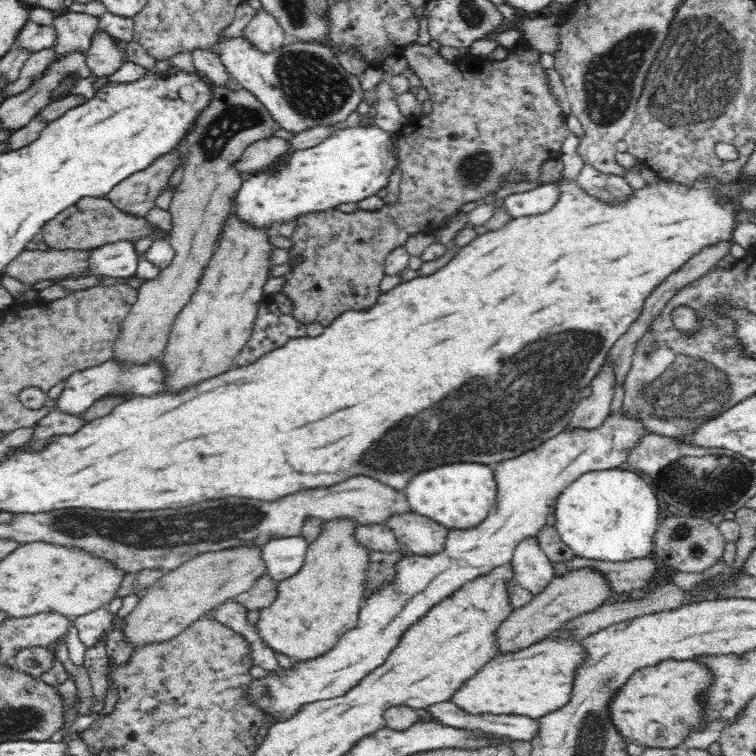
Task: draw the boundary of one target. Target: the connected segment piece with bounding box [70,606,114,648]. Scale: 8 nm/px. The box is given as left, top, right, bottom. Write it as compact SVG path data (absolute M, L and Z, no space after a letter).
M106 607L70 618L70 622L76 626L80 634L80 640L86 648L96 645L112 628L114 615L110 614Z

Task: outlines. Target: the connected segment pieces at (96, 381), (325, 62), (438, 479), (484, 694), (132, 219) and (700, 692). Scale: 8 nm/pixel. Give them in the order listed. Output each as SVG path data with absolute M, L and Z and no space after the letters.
M112 358L112 360L103 362L100 366L76 371L68 376L64 380L64 388L60 396L55 399L53 408L64 414L80 416L96 400L108 397L108 394L152 396L152 394L160 392L162 388L164 388L164 371L162 371L158 360L147 363L147 365L126 365L126 363L118 363Z
M220 32L219 39L211 51L220 58L223 66L243 89L252 92L252 95L260 100L274 120L279 122L281 128L290 132L299 133L306 129L342 122L356 112L357 106L366 96L361 86L362 77L346 71L338 62L333 48L321 44L299 41L266 53L256 48L256 45L252 45L244 34L238 37L226 37L224 32Z
M475 461L445 464L414 475L402 490L412 512L426 516L446 529L470 529L488 517L497 498L493 466Z
M543 639L529 648L492 658L454 692L450 701L472 715L518 715L537 720L568 704L576 666L584 660L586 651L578 641Z
M84 197L78 204L68 207L62 211L55 219L52 219L43 230L39 237L52 248L72 248L80 250L84 248L95 248L112 244L118 241L135 242L141 238L151 238L152 240L164 239L169 242L169 232L164 232L149 223L145 217L134 216L130 212L124 212L108 198Z
M666 660L651 667L641 668L628 679L627 684L611 700L611 719L624 738L633 740L641 746L664 749L683 748L682 744L692 732L699 732L706 728L705 698L714 679L711 670L697 660Z

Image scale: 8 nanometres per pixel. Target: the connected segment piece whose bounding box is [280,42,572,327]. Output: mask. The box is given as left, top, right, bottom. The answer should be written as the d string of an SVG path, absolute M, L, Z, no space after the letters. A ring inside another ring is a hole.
M419 43L408 44L403 49L402 55L408 61L407 70L418 76L422 81L422 87L428 92L429 100L432 101L432 112L429 115L422 115L418 120L414 120L410 126L404 126L398 131L397 143L400 148L399 167L401 170L401 180L396 202L384 203L384 205L374 211L368 211L359 208L352 213L346 213L339 209L332 209L324 212L313 212L298 218L293 235L290 239L290 248L288 249L288 262L290 263L290 271L282 276L284 284L280 290L283 296L286 296L292 301L292 317L299 320L305 325L319 322L324 327L332 324L343 312L361 311L370 308L376 304L377 299L381 296L380 281L384 278L385 260L389 252L395 248L404 247L408 238L418 233L432 234L444 223L449 223L456 215L459 215L462 210L462 205L470 202L482 202L487 196L494 195L506 183L536 182L536 187L547 185L550 182L542 182L539 179L540 168L548 161L561 158L562 147L564 140L572 134L572 131L566 125L566 115L560 110L560 105L555 97L549 92L547 84L547 76L544 67L541 66L541 54L536 50L528 49L528 46L522 45L520 48L510 52L508 57L502 62L494 62L489 59L478 61L470 66L460 65L453 66L440 56L440 52L433 50L429 45L425 46ZM514 175L514 180L509 180L509 176Z

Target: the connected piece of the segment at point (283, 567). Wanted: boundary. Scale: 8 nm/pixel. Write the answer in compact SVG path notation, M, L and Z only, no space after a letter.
M302 536L285 537L272 540L262 546L267 574L276 581L295 576L307 556L309 543Z

